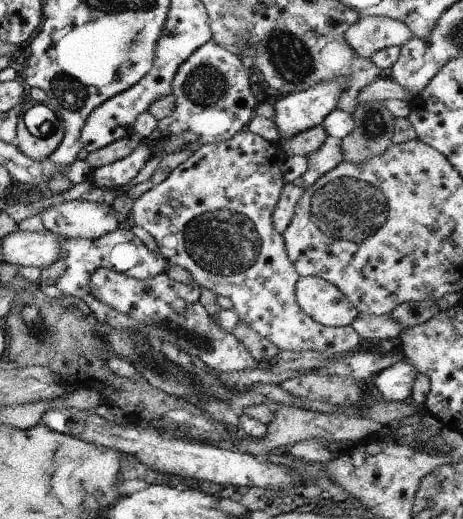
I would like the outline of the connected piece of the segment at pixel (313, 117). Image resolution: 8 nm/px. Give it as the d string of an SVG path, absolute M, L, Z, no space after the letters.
M330 79L316 83L306 91L285 94L277 99L273 105L276 115L271 123L278 129L279 140L321 125L337 108L344 89L346 84L341 79Z

